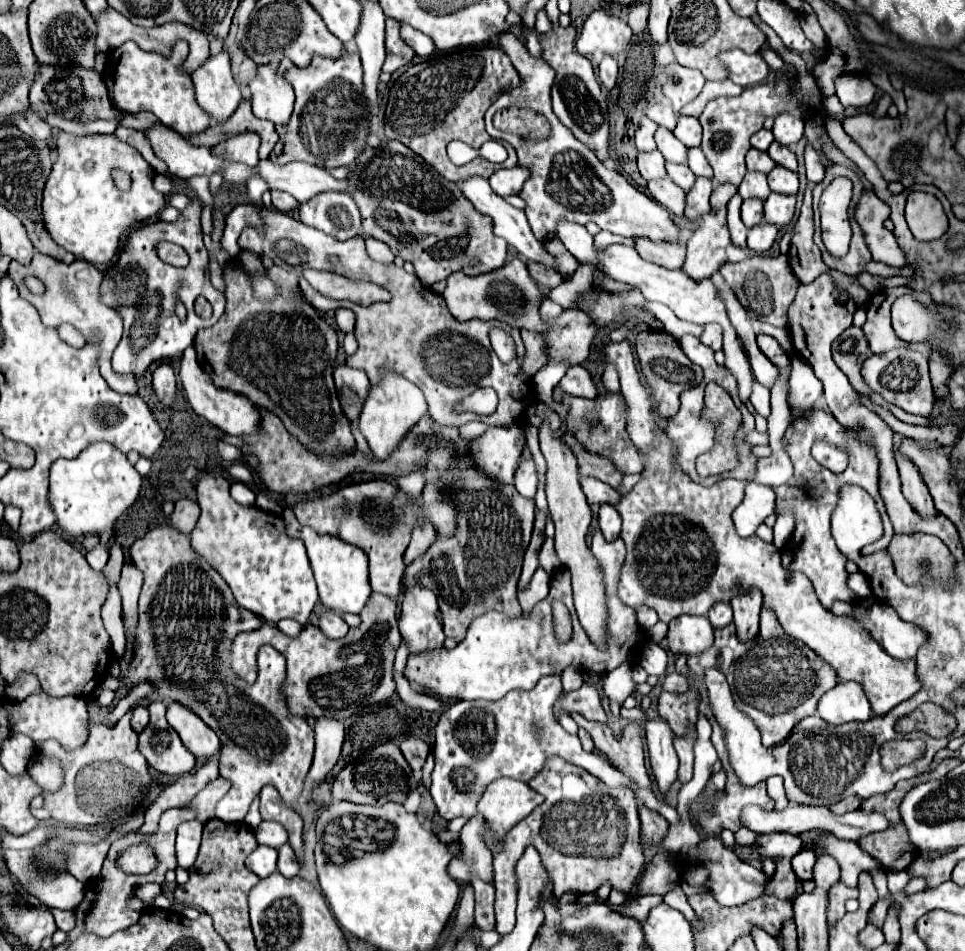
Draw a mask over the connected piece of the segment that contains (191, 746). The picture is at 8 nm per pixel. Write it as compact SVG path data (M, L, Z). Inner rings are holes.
M179 703L167 705L167 721L169 725L179 733L183 745L199 759L207 761L215 757L221 749L221 741L195 713L191 713L187 707Z

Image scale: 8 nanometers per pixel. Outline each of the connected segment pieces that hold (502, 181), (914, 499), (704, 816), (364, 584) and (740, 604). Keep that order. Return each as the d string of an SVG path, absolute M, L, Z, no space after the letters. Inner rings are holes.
M513 167L513 169L501 169L501 171L495 171L491 177L489 177L489 183L493 187L493 191L501 197L505 195L517 195L523 187L523 183L527 181L529 177L529 171L523 169L523 167Z
M895 453L895 459L897 459L897 467L899 467L899 475L901 475L901 489L903 489L903 495L909 499L911 507L915 509L915 513L919 513L923 519L927 517L937 517L939 513L935 511L933 507L933 499L917 471L917 467L903 459L901 455Z
M717 745L717 749L719 749L719 755L721 755L719 759L721 759L725 771L727 771L727 785L725 785L721 799L717 797L713 801L713 805L701 803L699 809L697 809L697 819L709 835L721 833L723 829L737 831L739 829L739 815L741 815L741 809L745 805L755 803L755 805L761 805L767 811L771 811L775 807L775 801L765 791L765 783L757 783L753 787L739 785L735 773L731 771L725 747Z
M291 509L283 511L283 521L287 525L287 535L293 539L301 539L307 547L307 555L315 573L317 581L317 591L319 591L319 601L323 607L337 611L337 613L359 613L369 595L371 595L371 585L369 585L369 567L367 567L367 555L359 549L353 547L339 537L333 535L317 535L311 527L303 527Z
M749 591L743 597L733 597L731 601L737 637L739 641L751 641L759 633L759 611L761 611L761 593Z

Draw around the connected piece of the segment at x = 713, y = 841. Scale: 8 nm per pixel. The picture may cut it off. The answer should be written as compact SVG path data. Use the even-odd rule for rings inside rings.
M707 837L703 839L699 845L699 851L703 855L709 857L709 861L701 863L707 867L709 871L709 877L707 877L707 891L715 897L715 901L719 905L741 905L741 903L747 903L759 895L763 895L763 885L765 881L769 879L761 869L755 869L753 865L741 861L733 849L725 847L723 841L719 837Z

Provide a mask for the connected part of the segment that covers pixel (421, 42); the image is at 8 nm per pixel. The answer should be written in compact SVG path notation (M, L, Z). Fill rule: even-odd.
M401 21L401 37L407 45L411 45L411 49L420 57L430 58L435 53L435 43L427 35L423 35L417 29L411 29L403 21Z

